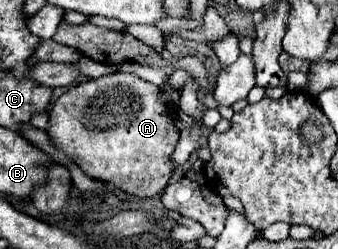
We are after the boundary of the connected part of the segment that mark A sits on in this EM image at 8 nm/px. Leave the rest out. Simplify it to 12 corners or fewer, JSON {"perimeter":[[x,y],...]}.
{"perimeter":[[117,71],[71,87],[45,131],[85,175],[153,197],[175,113]]}

